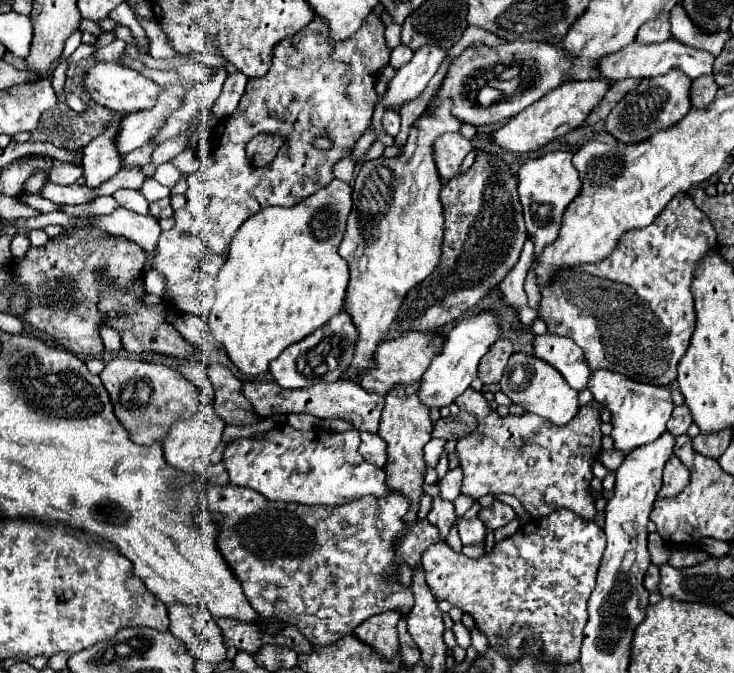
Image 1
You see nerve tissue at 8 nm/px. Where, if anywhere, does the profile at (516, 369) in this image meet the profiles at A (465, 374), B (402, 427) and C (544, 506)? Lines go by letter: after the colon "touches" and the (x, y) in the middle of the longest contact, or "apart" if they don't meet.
A: apart
B: apart
C: touches (568, 421)

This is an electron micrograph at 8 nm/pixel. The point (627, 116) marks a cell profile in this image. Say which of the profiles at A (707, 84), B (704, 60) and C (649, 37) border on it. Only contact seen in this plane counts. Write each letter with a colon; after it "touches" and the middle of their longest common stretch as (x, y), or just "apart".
A: touches (689, 93)
B: touches (669, 70)
C: apart

